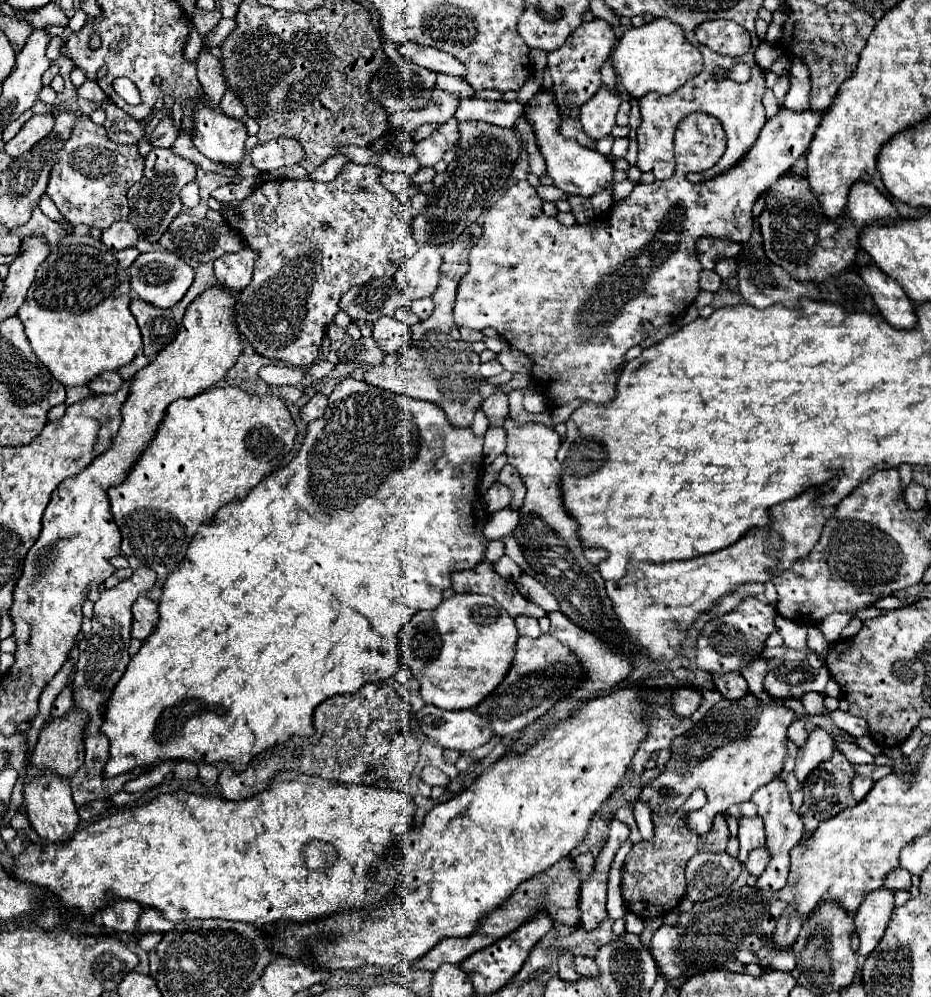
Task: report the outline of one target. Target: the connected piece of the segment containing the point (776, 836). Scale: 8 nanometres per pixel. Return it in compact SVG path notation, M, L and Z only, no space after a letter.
M775 777L771 783L763 785L755 793L753 801L759 807L761 819L765 821L765 831L767 831L767 843L765 843L765 847L769 849L769 863L767 863L765 871L761 873L761 877L757 879L755 887L761 889L761 891L777 891L777 889L781 889L781 887L787 885L787 877L789 877L789 853L801 841L803 823L801 823L799 815L791 807L789 791L787 791L785 783L781 781L781 777Z

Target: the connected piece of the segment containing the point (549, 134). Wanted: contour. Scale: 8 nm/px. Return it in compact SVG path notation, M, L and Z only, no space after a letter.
M539 91L533 99L529 99L529 103L525 105L525 117L529 119L529 123L535 131L537 147L545 159L547 173L553 179L555 187L559 187L567 195L581 195L581 197L593 197L595 193L603 191L605 183L611 181L611 177L613 177L613 165L601 153L587 149L587 147L579 145L577 141L565 139L557 133L557 129L561 125L559 123L561 117L557 113L557 105L549 91Z

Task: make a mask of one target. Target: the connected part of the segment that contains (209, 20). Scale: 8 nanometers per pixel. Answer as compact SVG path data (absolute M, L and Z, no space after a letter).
M195 5L193 25L195 25L195 29L201 33L201 37L207 37L207 35L217 27L219 21L221 21L221 13L219 13L219 11L201 11L201 9Z

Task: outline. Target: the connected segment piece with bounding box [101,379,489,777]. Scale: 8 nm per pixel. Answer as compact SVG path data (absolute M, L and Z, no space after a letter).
M343 379L329 395L323 417L309 423L309 433L297 457L285 469L271 473L255 485L245 499L237 499L221 507L209 525L201 525L187 557L167 577L159 599L159 621L153 633L143 641L137 655L131 657L125 675L115 685L105 705L101 725L101 731L109 739L105 775L115 777L137 767L153 769L163 761L211 765L225 761L235 773L241 773L257 753L293 737L311 737L315 733L313 711L325 699L355 693L369 681L387 681L401 667L397 655L397 637L401 627L415 613L437 609L443 599L443 589L451 585L453 571L473 569L473 565L483 559L483 527L489 521L489 513L477 497L477 479L483 463L481 451L483 439L475 437L471 429L451 427L439 405L411 399L407 395L395 395L365 381Z

